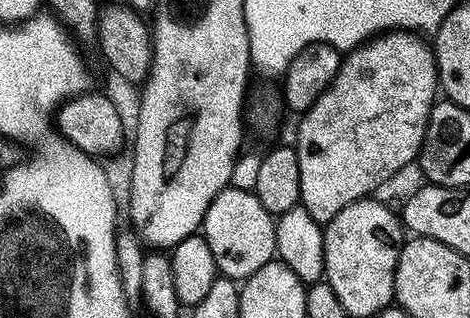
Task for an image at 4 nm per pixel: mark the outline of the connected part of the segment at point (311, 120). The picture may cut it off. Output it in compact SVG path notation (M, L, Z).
M381 32L372 37L365 44L359 44L340 61L340 69L330 82L328 89L310 106L310 110L299 117L300 129L296 132L294 147L298 154L298 170L300 171L300 204L308 209L308 213L317 218L331 218L339 214L346 205L356 200L365 199L375 188L380 188L395 172L400 172L408 163L415 161L420 154L420 147L424 144L424 135L428 129L428 119L432 113L433 104L438 100L438 73L436 71L436 53L432 51L429 41L421 38L415 32Z

